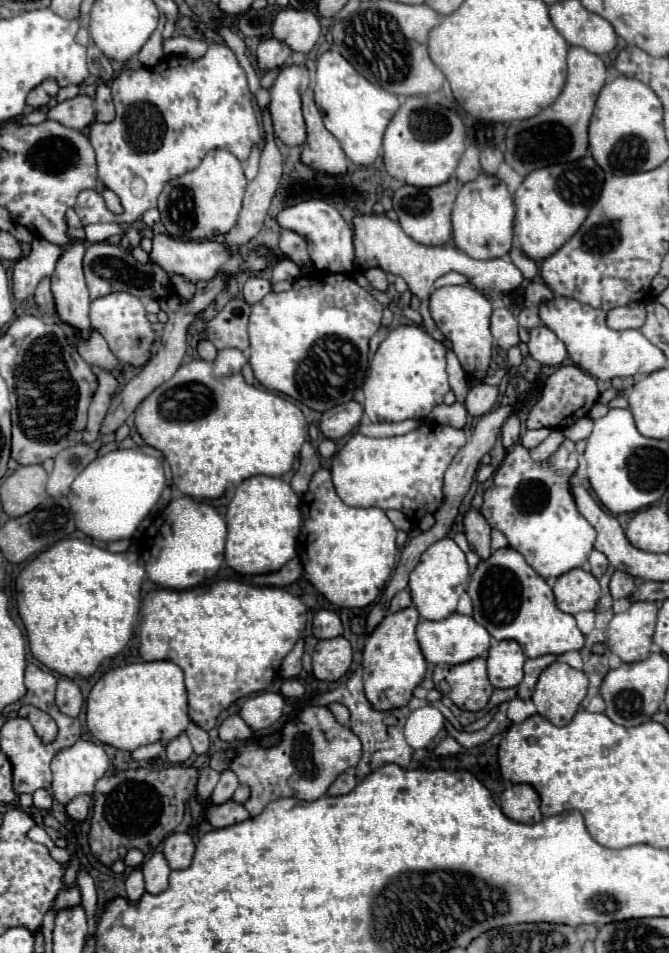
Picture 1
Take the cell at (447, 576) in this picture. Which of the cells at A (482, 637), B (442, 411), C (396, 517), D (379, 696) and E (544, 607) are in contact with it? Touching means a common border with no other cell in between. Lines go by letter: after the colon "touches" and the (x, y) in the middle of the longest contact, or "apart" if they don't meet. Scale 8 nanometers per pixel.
A: touches (438, 619)
B: apart
C: apart
D: touches (417, 610)
E: touches (469, 581)

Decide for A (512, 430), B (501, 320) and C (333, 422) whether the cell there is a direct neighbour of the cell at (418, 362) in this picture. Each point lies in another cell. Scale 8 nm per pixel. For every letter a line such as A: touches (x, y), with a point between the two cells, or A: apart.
A: apart
B: apart
C: touches (363, 409)

